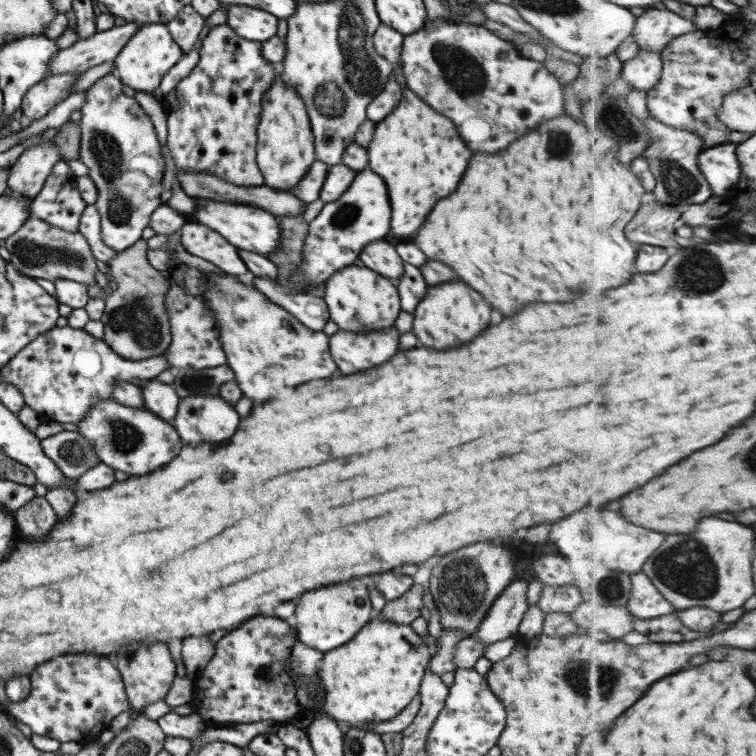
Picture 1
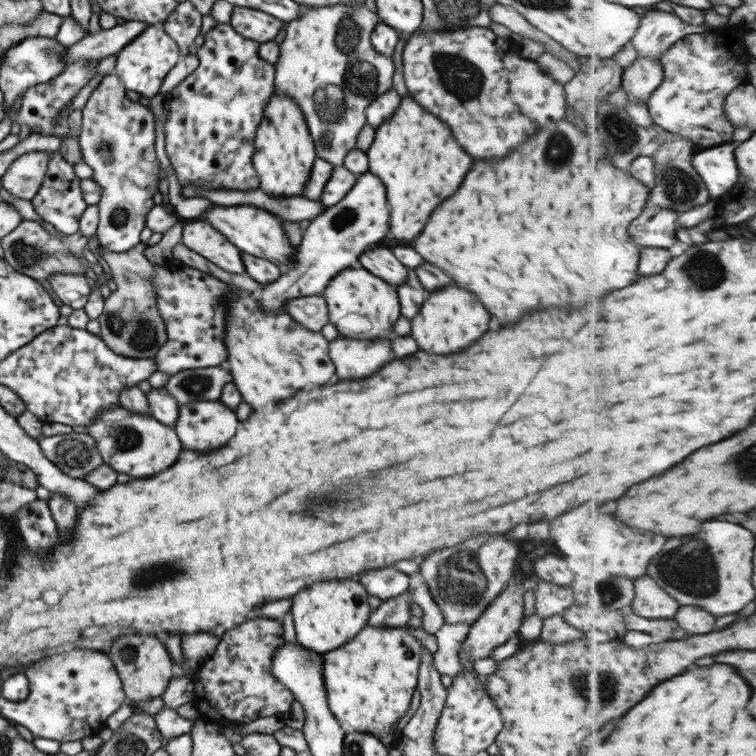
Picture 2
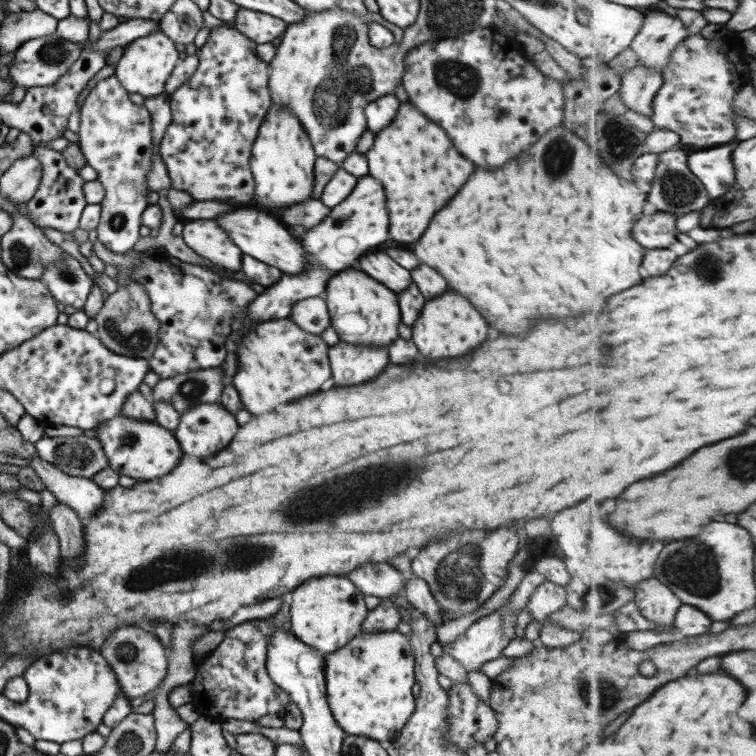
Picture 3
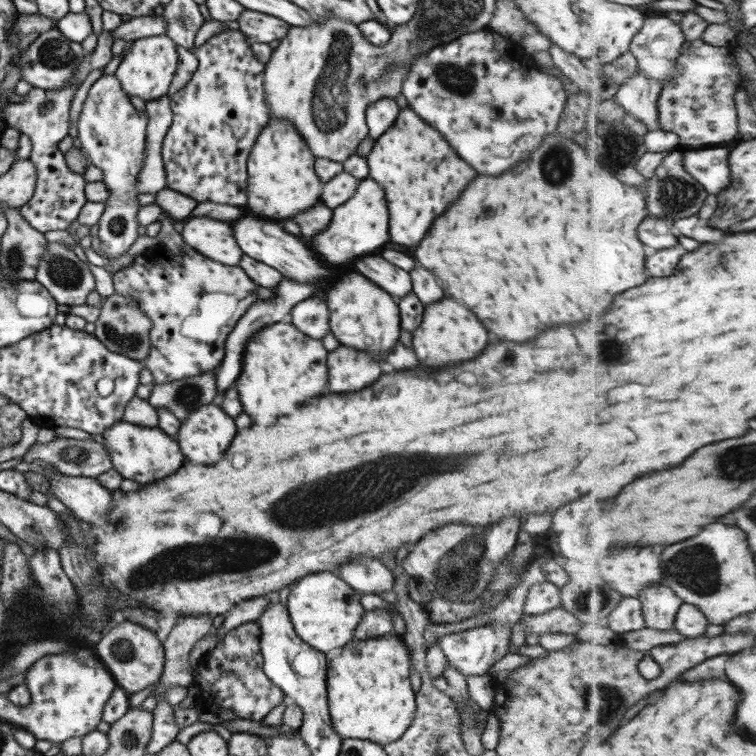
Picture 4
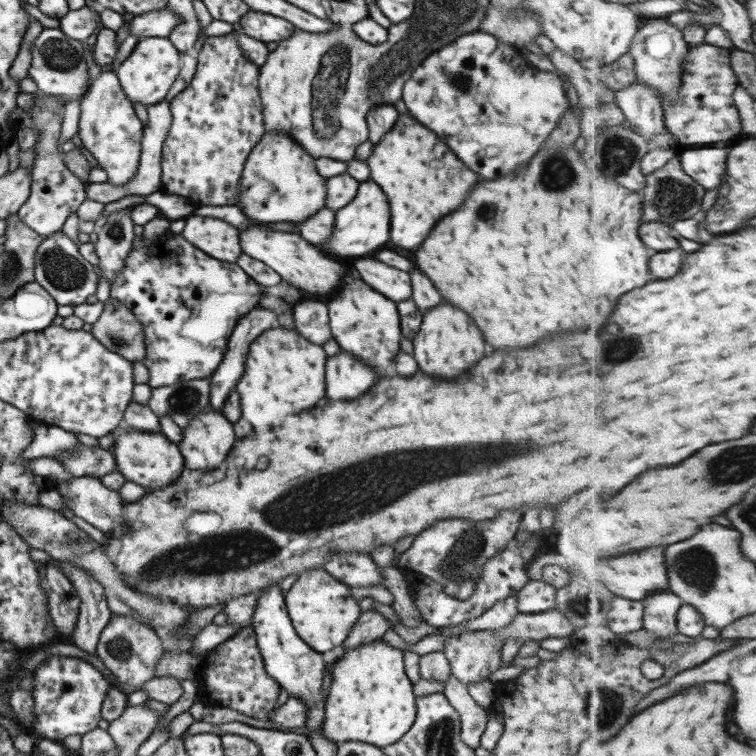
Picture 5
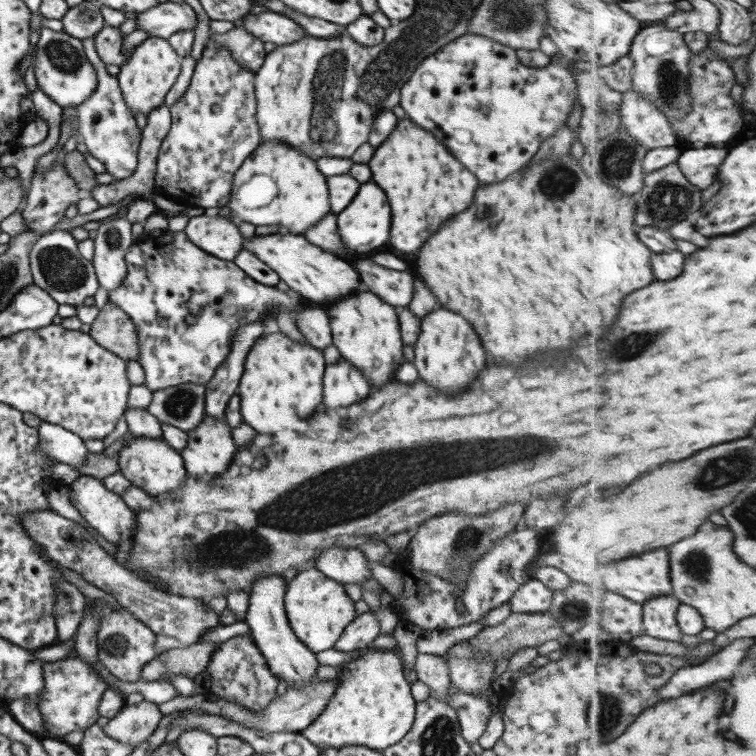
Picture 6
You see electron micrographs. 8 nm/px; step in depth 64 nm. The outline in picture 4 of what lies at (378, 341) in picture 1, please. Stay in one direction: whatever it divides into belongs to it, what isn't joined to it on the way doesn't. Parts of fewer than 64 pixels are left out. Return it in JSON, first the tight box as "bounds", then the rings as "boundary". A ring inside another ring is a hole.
{"bounds":[326,346,380,394],"boundary":[[[337,346],[328,352],[326,357],[329,392],[347,394],[369,386],[379,376],[380,363],[379,358],[367,352]]]}

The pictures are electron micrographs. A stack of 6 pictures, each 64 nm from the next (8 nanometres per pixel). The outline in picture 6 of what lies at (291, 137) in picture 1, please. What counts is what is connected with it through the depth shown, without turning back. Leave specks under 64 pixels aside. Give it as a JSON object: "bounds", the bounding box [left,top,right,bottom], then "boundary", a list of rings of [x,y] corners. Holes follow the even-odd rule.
{"bounds":[225,140,331,235],"boundary":[[[269,140],[269,142],[260,142],[233,173],[233,185],[225,208],[231,212],[231,216],[235,216],[235,219],[239,218],[253,226],[278,226],[281,233],[303,235],[309,226],[317,224],[327,212],[331,211],[327,198],[325,176],[317,170],[315,161],[283,142]]]}

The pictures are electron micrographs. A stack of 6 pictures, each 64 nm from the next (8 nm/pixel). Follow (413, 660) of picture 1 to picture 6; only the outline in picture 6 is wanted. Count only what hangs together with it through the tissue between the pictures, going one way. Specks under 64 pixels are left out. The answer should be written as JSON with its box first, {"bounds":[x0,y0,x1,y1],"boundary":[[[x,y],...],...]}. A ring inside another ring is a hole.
{"bounds":[303,648,415,751],"boundary":[[[369,648],[357,658],[340,665],[340,682],[325,708],[303,735],[315,748],[367,746],[382,751],[399,742],[414,719],[415,701],[401,672],[401,660],[393,650]]]}

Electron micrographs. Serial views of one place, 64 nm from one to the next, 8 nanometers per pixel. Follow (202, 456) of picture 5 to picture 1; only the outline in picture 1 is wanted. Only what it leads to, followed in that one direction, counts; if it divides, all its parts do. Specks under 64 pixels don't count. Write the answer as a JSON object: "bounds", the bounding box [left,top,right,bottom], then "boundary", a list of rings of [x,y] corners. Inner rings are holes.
{"bounds":[172,393,239,444],"boundary":[[[210,393],[205,396],[185,396],[185,398],[178,400],[172,426],[182,443],[217,444],[217,442],[223,442],[229,436],[233,436],[233,432],[237,430],[239,418],[237,418],[233,406],[225,404],[223,399],[217,398],[217,396],[215,393]]]}

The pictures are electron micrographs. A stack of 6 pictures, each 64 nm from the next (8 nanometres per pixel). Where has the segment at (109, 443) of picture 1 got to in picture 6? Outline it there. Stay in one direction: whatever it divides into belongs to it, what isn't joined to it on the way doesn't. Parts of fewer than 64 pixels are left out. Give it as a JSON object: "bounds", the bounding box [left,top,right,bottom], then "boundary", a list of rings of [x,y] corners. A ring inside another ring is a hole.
{"bounds":[116,434,186,497],"boundary":[[[125,434],[123,437],[123,448],[119,450],[116,458],[120,473],[130,482],[131,485],[141,488],[151,497],[165,492],[173,492],[179,488],[186,476],[181,455],[163,438],[131,438]]]}

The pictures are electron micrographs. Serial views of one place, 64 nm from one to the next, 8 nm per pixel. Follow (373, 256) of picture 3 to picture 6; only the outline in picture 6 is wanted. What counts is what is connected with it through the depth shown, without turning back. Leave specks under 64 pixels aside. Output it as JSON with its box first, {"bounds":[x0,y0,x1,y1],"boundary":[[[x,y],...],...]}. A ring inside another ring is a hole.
{"bounds":[354,259,413,307],"boundary":[[[373,259],[357,260],[354,266],[364,290],[373,292],[379,300],[393,307],[409,304],[413,296],[411,276],[405,272],[385,270],[379,264],[373,264]]]}

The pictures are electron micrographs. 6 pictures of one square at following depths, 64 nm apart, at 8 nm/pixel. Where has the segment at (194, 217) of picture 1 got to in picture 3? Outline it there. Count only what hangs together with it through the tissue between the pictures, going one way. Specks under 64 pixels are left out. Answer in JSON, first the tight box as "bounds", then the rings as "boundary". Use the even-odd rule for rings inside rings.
{"bounds":[213,205,305,274],"boundary":[[[250,205],[234,206],[234,210],[231,212],[225,212],[219,216],[213,218],[213,221],[217,220],[217,224],[221,224],[221,228],[225,228],[225,232],[229,234],[229,238],[233,240],[233,244],[239,248],[242,254],[252,256],[255,260],[269,264],[285,274],[303,274],[305,272],[305,253],[301,249],[299,239],[277,216],[272,216],[270,213]]]}

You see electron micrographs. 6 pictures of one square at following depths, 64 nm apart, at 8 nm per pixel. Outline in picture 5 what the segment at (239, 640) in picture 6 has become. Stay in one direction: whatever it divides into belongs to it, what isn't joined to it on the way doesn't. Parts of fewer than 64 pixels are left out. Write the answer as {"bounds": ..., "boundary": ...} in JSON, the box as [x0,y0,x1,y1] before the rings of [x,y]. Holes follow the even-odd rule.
{"bounds":[196,624,280,719],"boundary":[[[249,624],[241,625],[237,632],[205,654],[203,670],[196,681],[199,683],[196,700],[201,704],[226,706],[249,718],[259,719],[264,719],[275,706],[280,689],[277,682],[265,673],[255,632]]]}

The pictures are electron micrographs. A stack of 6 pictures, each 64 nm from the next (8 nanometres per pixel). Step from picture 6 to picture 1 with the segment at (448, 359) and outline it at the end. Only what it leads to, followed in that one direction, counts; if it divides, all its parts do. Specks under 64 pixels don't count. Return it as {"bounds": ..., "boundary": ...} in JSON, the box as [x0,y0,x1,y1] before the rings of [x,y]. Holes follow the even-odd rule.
{"bounds":[411,282,491,350],"boundary":[[[447,282],[431,286],[425,296],[417,302],[413,312],[413,328],[411,332],[425,348],[433,350],[447,350],[473,340],[481,330],[487,328],[491,310],[485,306],[485,300],[477,296],[477,292],[469,290],[465,284]]]}

